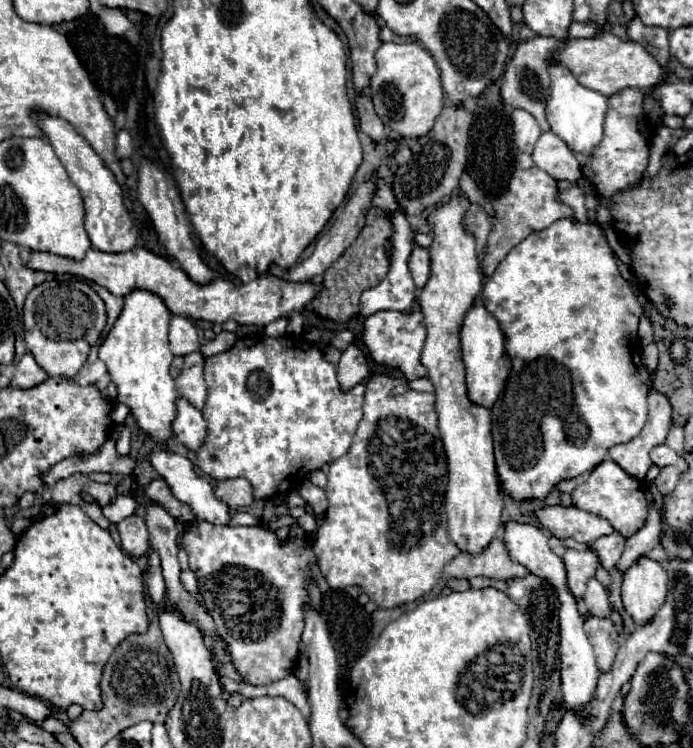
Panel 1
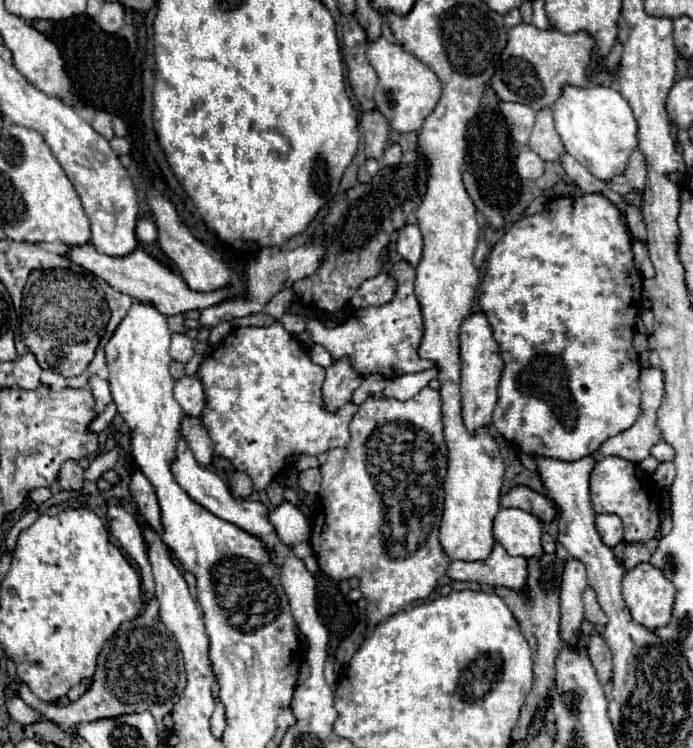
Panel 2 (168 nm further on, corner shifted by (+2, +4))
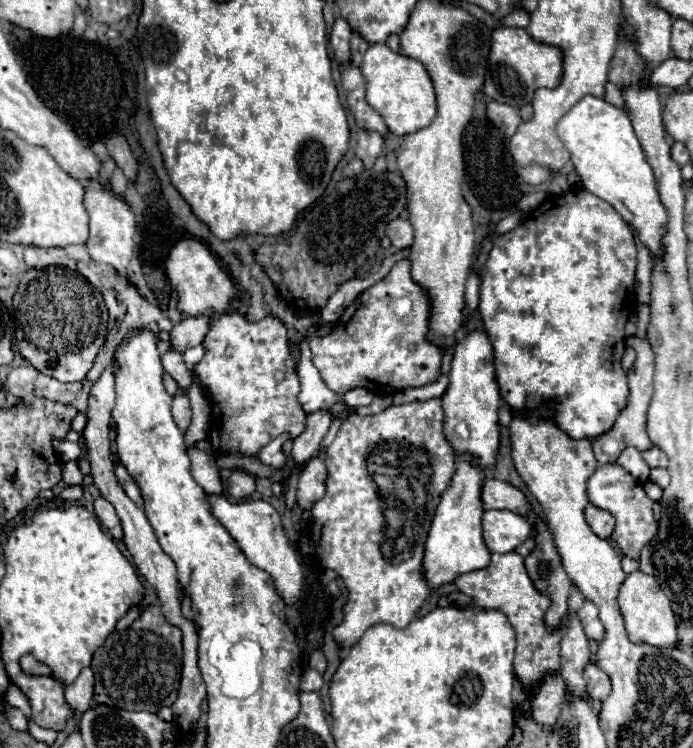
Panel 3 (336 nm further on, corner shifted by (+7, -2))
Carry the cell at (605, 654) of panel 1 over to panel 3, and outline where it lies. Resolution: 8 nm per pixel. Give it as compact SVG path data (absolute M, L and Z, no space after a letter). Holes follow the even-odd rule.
M589 662L585 666L585 672L583 672L583 678L587 682L587 694L591 698L597 698L597 700L605 700L605 696L609 696L611 692L611 680L609 676L593 662Z

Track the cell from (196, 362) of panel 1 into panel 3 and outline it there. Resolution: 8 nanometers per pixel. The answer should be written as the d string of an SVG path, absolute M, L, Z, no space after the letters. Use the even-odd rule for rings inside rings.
M179 392L173 396L173 418L175 418L179 430L185 432L185 428L191 422L191 406L189 406L189 398L185 392Z

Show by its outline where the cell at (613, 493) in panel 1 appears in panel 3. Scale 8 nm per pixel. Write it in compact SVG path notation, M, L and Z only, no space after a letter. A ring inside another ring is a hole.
M603 464L587 480L587 496L593 506L607 510L615 516L615 529L611 540L619 546L625 556L637 560L643 546L647 546L657 534L657 524L653 520L653 510L651 510L653 500L647 498L643 486L619 464Z

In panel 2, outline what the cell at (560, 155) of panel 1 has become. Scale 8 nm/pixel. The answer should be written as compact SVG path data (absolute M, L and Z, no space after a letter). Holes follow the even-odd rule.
M538 110L536 112L536 124L530 136L530 148L542 158L542 160L558 160L564 152L564 144L554 130L554 118L552 110Z

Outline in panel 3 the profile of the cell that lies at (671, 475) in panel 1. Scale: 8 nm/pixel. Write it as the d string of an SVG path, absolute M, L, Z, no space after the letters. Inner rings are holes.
M653 468L649 480L655 482L659 488L667 488L669 486L669 472L665 468Z

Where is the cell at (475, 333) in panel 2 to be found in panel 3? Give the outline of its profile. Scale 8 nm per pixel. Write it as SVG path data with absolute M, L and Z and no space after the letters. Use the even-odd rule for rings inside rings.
M469 332L463 340L455 344L455 354L451 362L449 372L449 388L443 394L443 410L445 410L445 422L443 430L447 440L451 442L453 450L457 454L471 452L481 460L485 468L491 468L495 464L495 454L499 448L499 422L497 412L501 406L499 386L495 380L495 366L493 366L493 346L485 332ZM459 424L465 424L469 430L469 438L465 438L465 432L461 434L457 430Z

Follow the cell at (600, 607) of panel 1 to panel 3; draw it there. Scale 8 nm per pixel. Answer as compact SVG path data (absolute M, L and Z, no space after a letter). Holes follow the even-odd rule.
M585 600L583 608L581 608L577 614L579 614L579 618L581 618L581 624L583 624L583 628L585 628L587 638L593 638L593 640L601 642L605 630L603 630L603 624L601 624L599 616L597 616L597 606L595 606L593 602Z

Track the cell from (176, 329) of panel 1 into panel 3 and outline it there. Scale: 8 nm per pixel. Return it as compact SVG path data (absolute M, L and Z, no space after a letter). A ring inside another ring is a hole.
M169 350L169 352L165 352L165 354L161 356L161 360L163 360L165 372L169 372L169 374L177 380L177 384L179 384L181 388L189 388L189 372L187 372L187 368L185 368L183 354L177 352L177 350Z

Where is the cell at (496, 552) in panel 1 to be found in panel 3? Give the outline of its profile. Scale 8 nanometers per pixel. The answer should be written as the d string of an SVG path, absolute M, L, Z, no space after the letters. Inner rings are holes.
M515 552L509 554L493 554L491 556L491 564L483 570L475 570L475 572L467 572L455 578L455 586L475 598L475 604L479 608L493 608L503 612L515 634L517 634L517 654L515 654L515 674L521 682L525 682L525 686L535 688L541 684L543 676L547 672L557 672L559 670L559 640L561 640L561 632L563 628L555 630L555 632L547 632L545 624L543 624L543 614L549 608L549 598L539 594L527 572L523 566L523 558Z

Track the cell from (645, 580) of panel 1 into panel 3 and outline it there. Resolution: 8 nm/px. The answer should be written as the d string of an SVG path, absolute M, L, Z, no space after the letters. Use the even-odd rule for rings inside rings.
M633 572L625 578L621 590L619 590L619 608L625 620L625 630L629 634L629 640L633 642L645 642L651 646L673 646L677 640L677 624L671 610L671 602L665 596L665 592L657 586L655 578L643 572Z

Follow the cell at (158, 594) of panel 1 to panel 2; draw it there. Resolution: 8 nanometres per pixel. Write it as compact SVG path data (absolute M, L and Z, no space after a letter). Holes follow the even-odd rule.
M152 600L148 604L146 610L142 610L134 620L124 622L114 634L112 638L104 644L102 652L98 654L98 668L94 674L94 682L88 688L88 692L84 696L80 696L76 702L70 702L68 706L58 706L58 704L46 704L40 698L36 698L30 688L21 682L16 674L14 663L8 659L7 671L9 676L20 682L18 694L28 706L32 706L40 716L44 716L46 720L56 722L60 728L64 728L66 732L76 732L76 724L78 722L90 722L90 720L98 720L98 718L114 718L114 716L122 716L122 714L132 714L132 712L146 712L150 710L150 714L156 718L156 722L162 720L164 714L172 712L174 702L176 702L176 686L178 686L178 696L184 688L184 662L182 662L182 652L178 648L178 642L174 638L174 634L170 634L170 630L166 630L166 626L162 624L160 616L158 616L158 602Z

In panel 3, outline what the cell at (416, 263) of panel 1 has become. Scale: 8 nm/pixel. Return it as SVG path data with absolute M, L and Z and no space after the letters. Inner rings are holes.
M397 218L387 224L385 232L387 232L389 240L393 242L393 248L397 248L397 250L405 250L405 248L413 246L415 236L413 236L413 226L409 224L409 220Z

